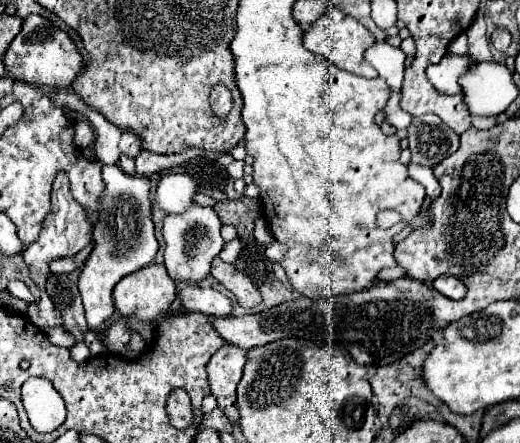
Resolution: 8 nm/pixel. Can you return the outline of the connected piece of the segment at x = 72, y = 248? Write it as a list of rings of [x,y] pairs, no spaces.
[[[61,172],[57,174],[55,182],[53,182],[53,192],[51,192],[51,202],[57,202],[51,210],[51,214],[45,218],[39,240],[31,246],[27,246],[23,250],[23,260],[29,268],[31,278],[37,282],[37,286],[45,286],[43,280],[49,274],[49,262],[57,260],[57,258],[67,258],[67,256],[75,256],[79,250],[83,250],[89,242],[91,242],[91,224],[87,220],[85,210],[79,206],[79,203],[73,200],[71,192],[69,192],[69,180],[67,176]]]

